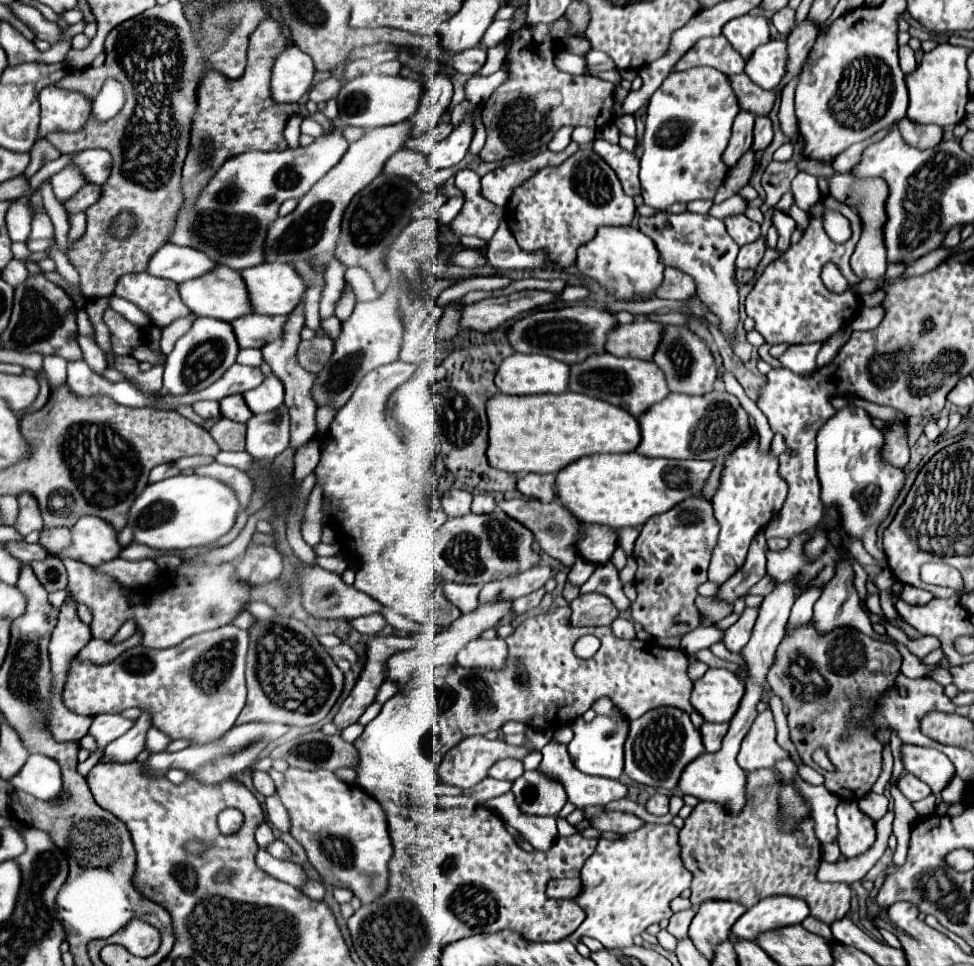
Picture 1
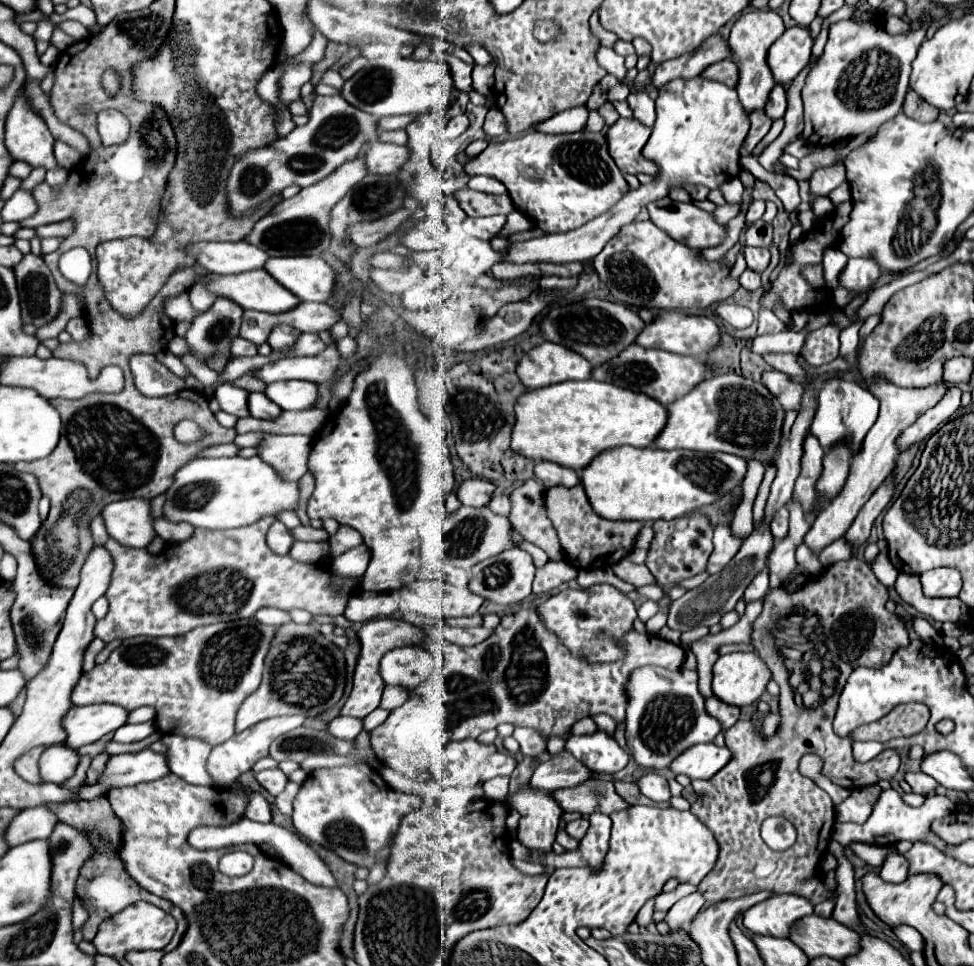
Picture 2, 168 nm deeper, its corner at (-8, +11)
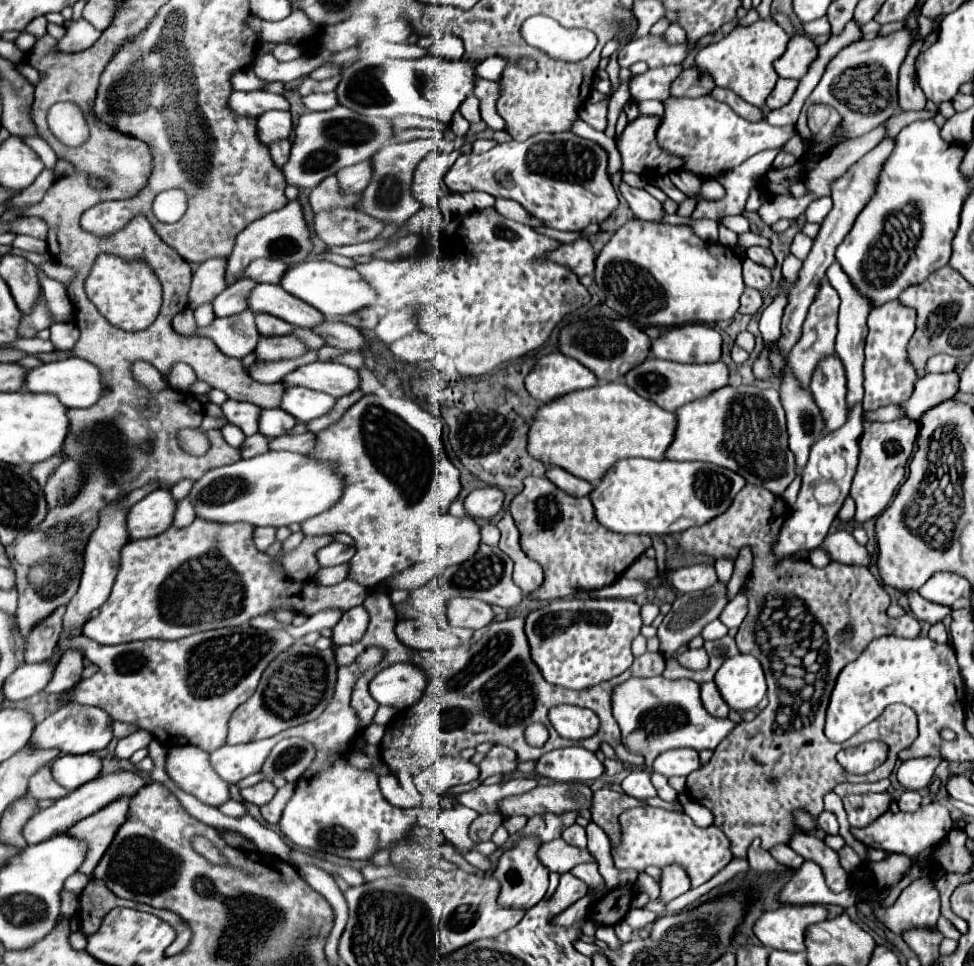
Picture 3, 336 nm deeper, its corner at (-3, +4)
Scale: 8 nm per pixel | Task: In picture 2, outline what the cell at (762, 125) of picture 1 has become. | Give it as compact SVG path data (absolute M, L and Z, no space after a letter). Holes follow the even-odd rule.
M775 84L775 88L769 94L765 112L767 112L767 116L771 116L771 120L777 120L777 118L781 118L785 114L785 108L787 108L785 88L783 88L783 84Z

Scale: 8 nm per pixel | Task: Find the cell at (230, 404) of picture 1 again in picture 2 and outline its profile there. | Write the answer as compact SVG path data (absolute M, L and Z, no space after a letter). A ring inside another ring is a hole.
M259 392L249 394L249 410L251 410L251 416L261 418L261 420L275 420L283 412L275 402L271 402L267 396Z

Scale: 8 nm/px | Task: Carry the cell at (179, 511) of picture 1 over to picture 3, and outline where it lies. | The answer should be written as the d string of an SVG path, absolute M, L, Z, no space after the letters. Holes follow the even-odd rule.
M266 451L252 459L206 471L188 493L196 517L212 523L250 523L284 527L330 509L342 495L342 479L328 463L290 451Z

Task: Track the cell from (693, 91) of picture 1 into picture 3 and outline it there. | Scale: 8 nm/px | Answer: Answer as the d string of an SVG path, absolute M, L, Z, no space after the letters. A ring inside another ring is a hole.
M706 95L696 99L666 99L656 139L666 153L684 161L682 171L688 171L700 179L718 179L726 171L730 171L730 167L738 167L738 163L744 163L754 153L782 147L794 135L796 129L792 125L772 127L766 121L748 123L746 119L734 115L734 111L726 107L726 103L720 103L714 97Z

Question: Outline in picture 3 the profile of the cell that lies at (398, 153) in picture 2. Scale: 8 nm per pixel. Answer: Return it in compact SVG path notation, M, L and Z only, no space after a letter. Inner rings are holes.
M368 159L366 163L356 163L350 167L344 167L336 173L338 181L340 181L340 189L344 193L358 193L366 189L366 183L370 183L370 175L372 175L374 167L372 161Z

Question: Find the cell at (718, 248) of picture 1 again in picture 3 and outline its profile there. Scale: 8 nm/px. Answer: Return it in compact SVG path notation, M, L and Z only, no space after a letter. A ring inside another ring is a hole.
M622 183L620 191L622 191L624 199L630 203L632 211L638 219L662 223L662 219L666 217L664 205L658 199L654 199L650 193L646 193L644 189L634 189L634 187L628 187L626 183Z

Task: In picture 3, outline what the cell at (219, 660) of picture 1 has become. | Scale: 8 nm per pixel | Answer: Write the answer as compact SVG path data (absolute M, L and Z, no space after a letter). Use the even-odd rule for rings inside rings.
M250 625L232 629L212 629L204 633L194 633L178 641L130 641L122 645L98 645L84 639L84 657L98 665L98 673L90 679L78 683L72 691L72 703L92 705L104 709L114 721L138 723L142 729L150 731L154 739L160 739L164 747L196 745L204 751L214 751L226 743L228 719L238 705L248 701L260 681L262 671L268 663L288 649L294 639L286 631L258 631Z

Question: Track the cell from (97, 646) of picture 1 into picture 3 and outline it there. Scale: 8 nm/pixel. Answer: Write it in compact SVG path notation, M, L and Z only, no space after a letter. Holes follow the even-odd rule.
M68 649L64 651L64 655L60 657L56 671L50 679L50 683L46 685L48 693L62 693L72 689L80 679L82 679L82 671L84 671L84 655L80 649Z

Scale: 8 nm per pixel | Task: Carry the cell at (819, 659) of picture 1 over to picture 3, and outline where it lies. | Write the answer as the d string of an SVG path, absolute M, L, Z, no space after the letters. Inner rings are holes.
M746 485L722 515L710 519L710 523L704 523L704 527L692 527L690 531L684 531L680 537L682 549L694 553L712 553L714 557L730 555L736 559L740 547L750 545L754 549L754 569L750 581L746 583L750 611L740 625L736 643L740 653L754 655L764 667L770 703L758 713L754 721L738 723L734 731L714 749L712 759L702 769L690 773L686 781L686 791L690 793L690 797L712 811L712 825L722 829L724 835L730 839L730 851L734 859L748 859L748 847L756 837L762 839L760 847L764 851L772 851L776 845L788 845L788 841L796 833L804 833L794 823L794 811L806 811L814 815L814 819L818 819L824 811L824 795L830 793L838 783L872 783L890 777L898 759L894 751L890 751L888 759L878 769L870 771L868 775L850 775L848 779L848 771L836 761L836 753L844 750L842 743L833 743L826 739L824 715L830 703L834 683L838 679L838 671L842 671L846 663L858 659L858 655L874 639L882 635L918 637L920 633L920 623L916 619L890 619L886 615L890 597L880 585L878 577L872 575L866 567L830 563L824 569L816 569L808 561L794 557L784 557L774 565L774 555L770 553L770 547L778 537L778 531L786 519L786 511L788 509L780 497L772 495L764 487Z

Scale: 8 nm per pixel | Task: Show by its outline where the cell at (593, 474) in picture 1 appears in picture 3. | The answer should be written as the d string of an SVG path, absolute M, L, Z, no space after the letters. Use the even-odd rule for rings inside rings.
M622 459L606 471L590 493L590 501L594 503L596 519L610 531L668 535L682 533L720 515L744 485L746 481L738 473L712 463Z

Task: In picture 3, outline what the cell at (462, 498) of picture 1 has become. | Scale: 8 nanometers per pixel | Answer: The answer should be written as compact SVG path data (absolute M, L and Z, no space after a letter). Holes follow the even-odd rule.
M496 487L474 489L464 499L464 509L466 515L472 519L492 519L502 509L502 501L504 501L504 493Z

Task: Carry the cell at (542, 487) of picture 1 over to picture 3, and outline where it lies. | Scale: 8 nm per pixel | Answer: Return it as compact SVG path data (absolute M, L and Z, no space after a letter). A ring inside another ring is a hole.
M560 467L548 469L548 471L546 471L546 477L548 477L558 489L562 489L562 491L566 491L568 495L574 495L574 497L584 497L584 495L588 495L588 493L594 489L592 483L588 483L588 481L584 481L584 479L578 479L578 477L574 477L574 475L570 475L568 471L560 469Z

